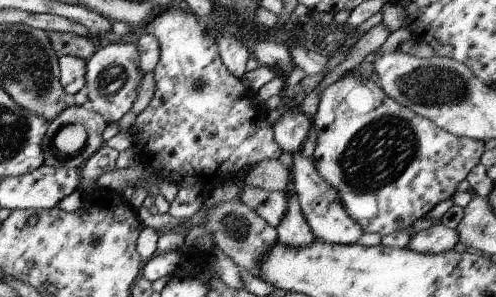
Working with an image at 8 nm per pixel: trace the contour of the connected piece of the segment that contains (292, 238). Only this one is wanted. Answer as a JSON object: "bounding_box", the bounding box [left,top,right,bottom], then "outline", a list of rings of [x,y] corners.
{"bounding_box":[276,190,314,248],"outline":[[[292,190],[288,192],[288,208],[286,208],[286,214],[282,218],[284,220],[276,226],[280,244],[292,246],[292,248],[304,248],[304,246],[314,242],[310,226],[304,220],[298,198],[296,198],[296,194]]]}

